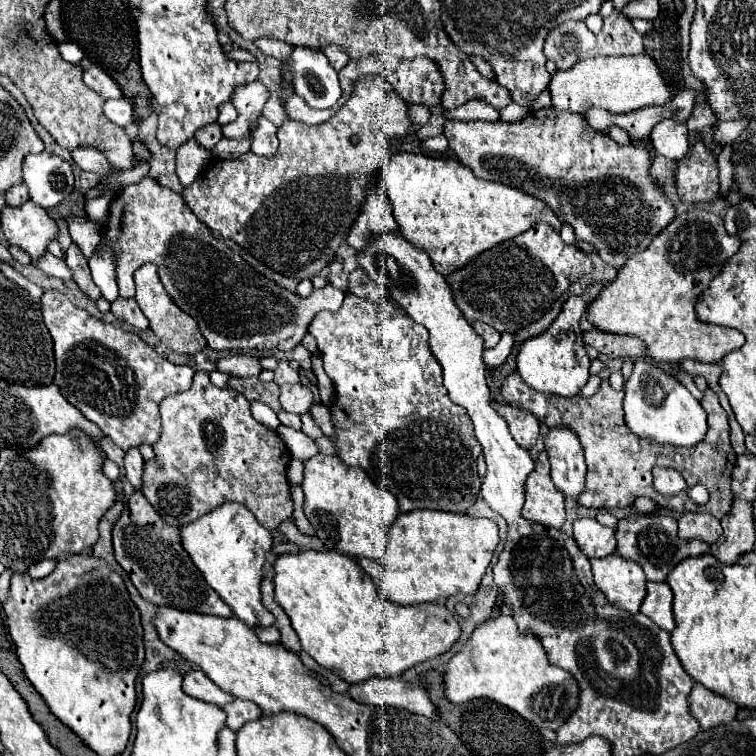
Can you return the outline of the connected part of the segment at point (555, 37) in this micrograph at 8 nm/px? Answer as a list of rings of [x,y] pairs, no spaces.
[[[569,21],[555,27],[545,41],[545,57],[555,61],[557,69],[571,69],[583,53],[595,47],[595,35],[583,21]]]

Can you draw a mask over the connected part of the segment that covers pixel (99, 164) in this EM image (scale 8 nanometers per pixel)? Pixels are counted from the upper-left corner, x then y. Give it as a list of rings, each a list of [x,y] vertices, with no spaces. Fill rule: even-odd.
[[[79,147],[71,151],[73,165],[83,169],[83,171],[91,173],[107,173],[111,169],[111,165],[107,163],[107,159],[103,157],[103,153],[99,153],[93,147]]]

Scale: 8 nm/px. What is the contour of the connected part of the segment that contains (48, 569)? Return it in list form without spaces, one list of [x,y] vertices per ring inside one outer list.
[[[43,559],[37,561],[37,563],[31,563],[29,569],[27,569],[27,573],[29,573],[33,579],[43,579],[43,577],[47,577],[49,573],[53,572],[56,564],[56,559]]]

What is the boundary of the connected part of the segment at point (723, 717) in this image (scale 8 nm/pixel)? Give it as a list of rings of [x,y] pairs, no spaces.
[[[695,683],[689,695],[689,709],[697,717],[699,725],[703,729],[709,729],[709,727],[717,727],[717,725],[733,721],[739,707],[727,697],[713,693],[701,683]]]

